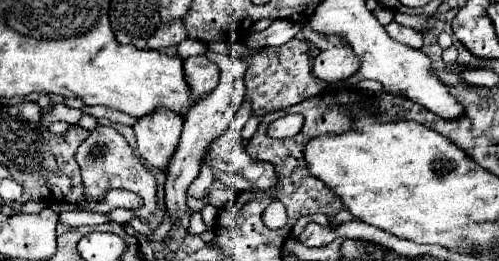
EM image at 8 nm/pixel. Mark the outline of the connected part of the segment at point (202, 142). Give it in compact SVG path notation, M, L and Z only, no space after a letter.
M207 50L205 56L219 66L220 79L217 88L213 92L209 92L203 100L199 100L195 106L189 108L189 112L185 116L185 124L183 124L181 142L179 142L177 152L173 154L173 160L171 160L169 168L167 168L165 208L171 210L171 212L175 212L173 220L177 220L179 216L183 216L183 212L187 208L185 192L187 192L189 184L199 176L199 168L201 168L201 162L203 162L203 156L205 156L209 144L231 126L233 116L235 116L235 112L239 110L239 106L243 102L243 90L245 90L245 86L243 86L243 74L247 72L247 62L235 60L229 54L215 54L211 50Z

